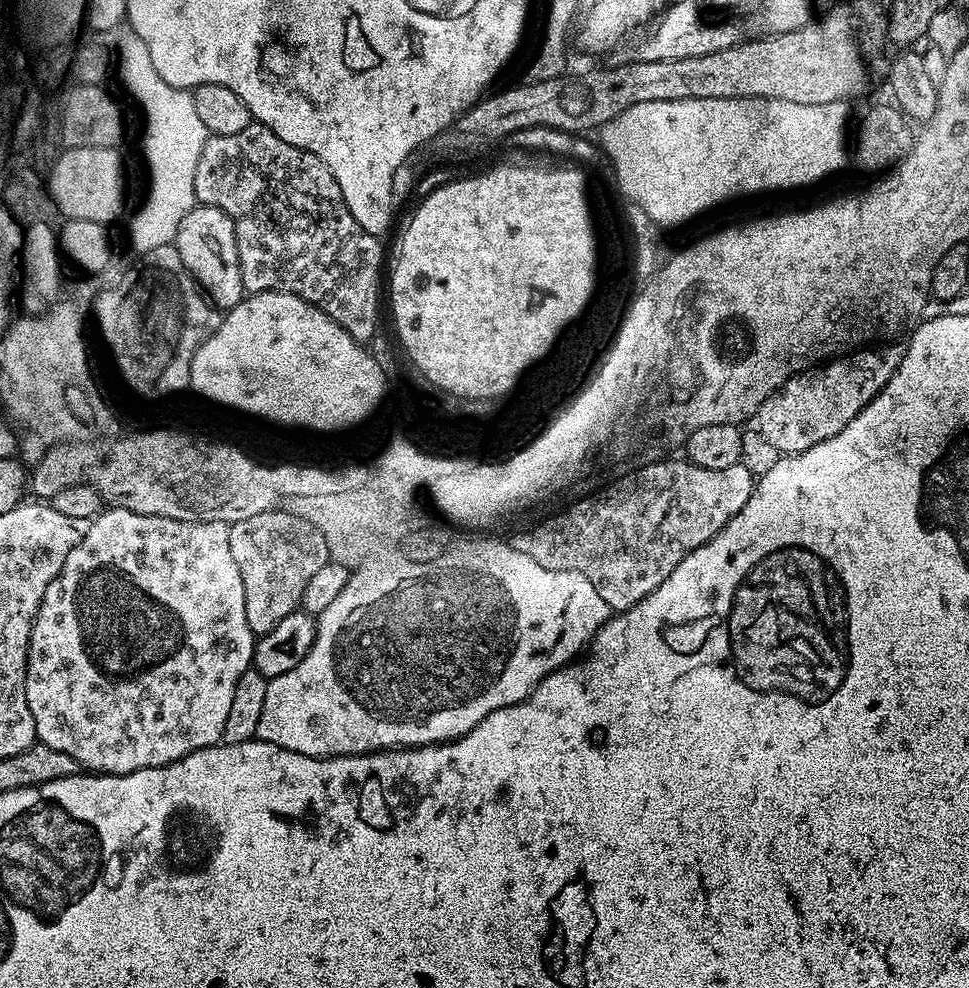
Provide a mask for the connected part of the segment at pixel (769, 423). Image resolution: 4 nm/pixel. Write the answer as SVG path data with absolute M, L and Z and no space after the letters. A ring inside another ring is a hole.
M875 348L853 351L843 358L813 367L811 370L797 372L790 377L756 413L754 420L755 423L760 423L760 435L781 454L788 455L789 452L794 456L792 458L843 437L853 427L851 424L859 418L860 411L888 383L893 383L900 370L900 348Z

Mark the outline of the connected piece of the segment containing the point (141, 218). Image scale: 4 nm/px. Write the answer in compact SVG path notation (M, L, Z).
M117 28L111 33L110 40L116 43L116 50L120 54L120 80L147 117L144 122L144 160L148 163L150 180L148 201L139 208L130 224L130 242L140 252L139 255L145 256L158 246L173 243L182 226L182 220L186 218L186 214L190 214L192 208L197 207L195 175L198 174L198 164L210 133L198 114L195 95L183 88L175 88L170 82L166 82L166 78L162 78L154 64L154 58L150 56L150 50L146 50L146 42L142 42L142 38L138 38L132 28Z

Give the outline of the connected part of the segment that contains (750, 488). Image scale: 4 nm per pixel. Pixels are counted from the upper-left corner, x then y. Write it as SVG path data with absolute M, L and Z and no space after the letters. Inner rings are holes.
M656 458L651 462L641 463L636 466L641 466L641 468L636 468L633 472L628 472L625 476L618 477L613 484L606 485L601 492L596 492L593 496L584 496L581 500L576 500L573 504L566 505L561 512L552 512L549 516L542 517L537 524L532 524L529 528L524 528L521 532L514 533L513 536L510 536L510 542L514 546L514 550L522 550L522 554L527 554L529 558L534 558L538 562L538 566L546 566L546 570L582 574L587 581L594 584L595 589L598 590L603 601L609 605L613 613L631 612L640 601L647 599L652 593L660 591L681 563L692 556L693 553L707 547L716 536L724 532L729 524L744 510L744 507L751 502L758 487L752 471L740 464L730 470L706 470L702 466L693 464L687 458L681 458L681 460L668 459L672 458Z

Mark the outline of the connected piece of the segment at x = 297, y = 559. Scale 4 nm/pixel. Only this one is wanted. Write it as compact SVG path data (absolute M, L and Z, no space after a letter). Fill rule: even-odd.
M273 506L262 510L262 514L254 514L251 518L242 518L238 522L228 525L230 530L230 554L234 557L234 562L238 565L238 574L242 574L242 594L246 594L246 622L250 626L252 635L259 638L267 635L268 632L274 630L276 626L290 613L300 608L300 599L306 591L306 586L310 583L310 578L314 578L314 574L318 574L318 570L322 570L324 564L329 563L330 557L328 547L326 546L326 538L322 538L322 530L316 525L310 516L304 515L303 511L287 512L281 506Z

